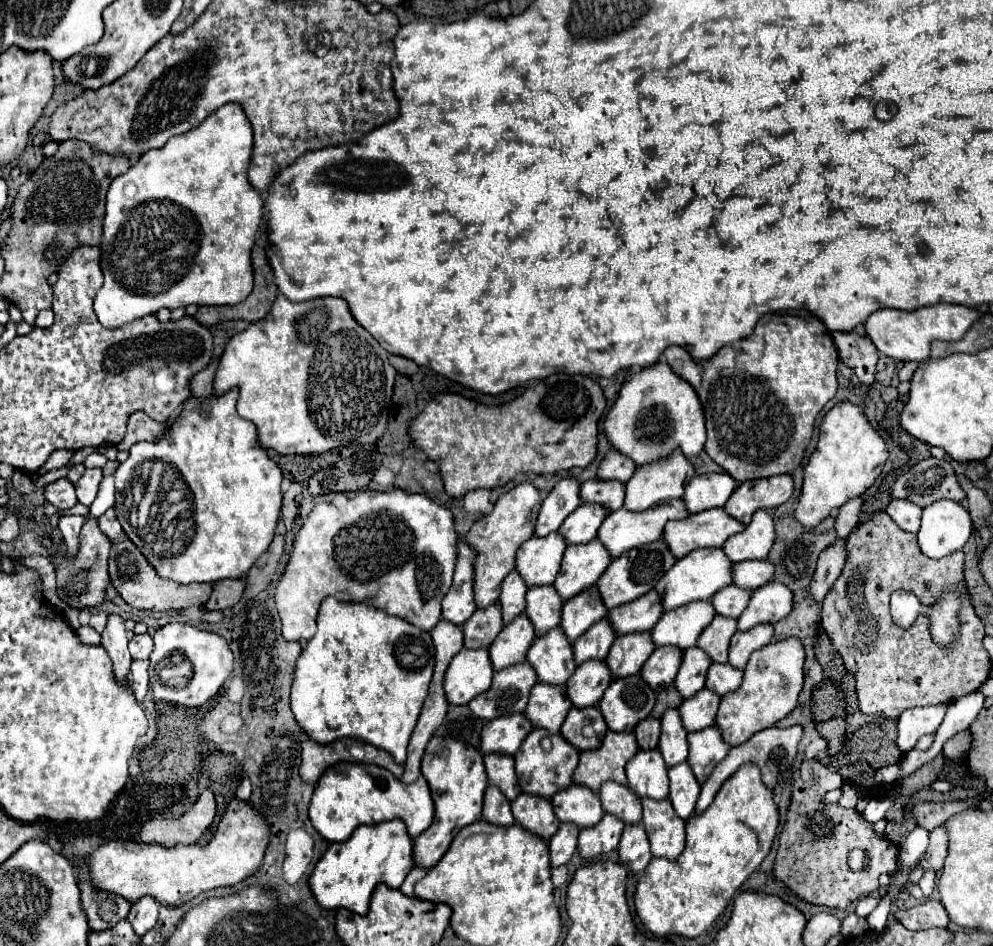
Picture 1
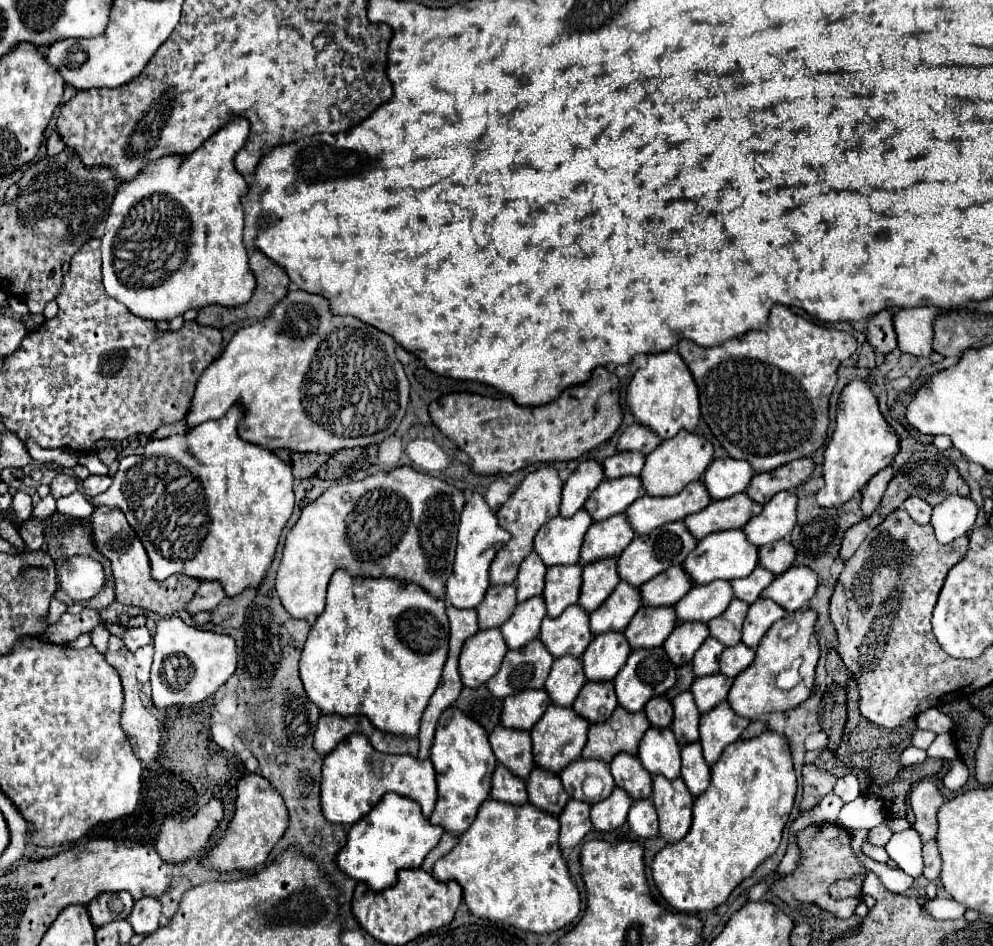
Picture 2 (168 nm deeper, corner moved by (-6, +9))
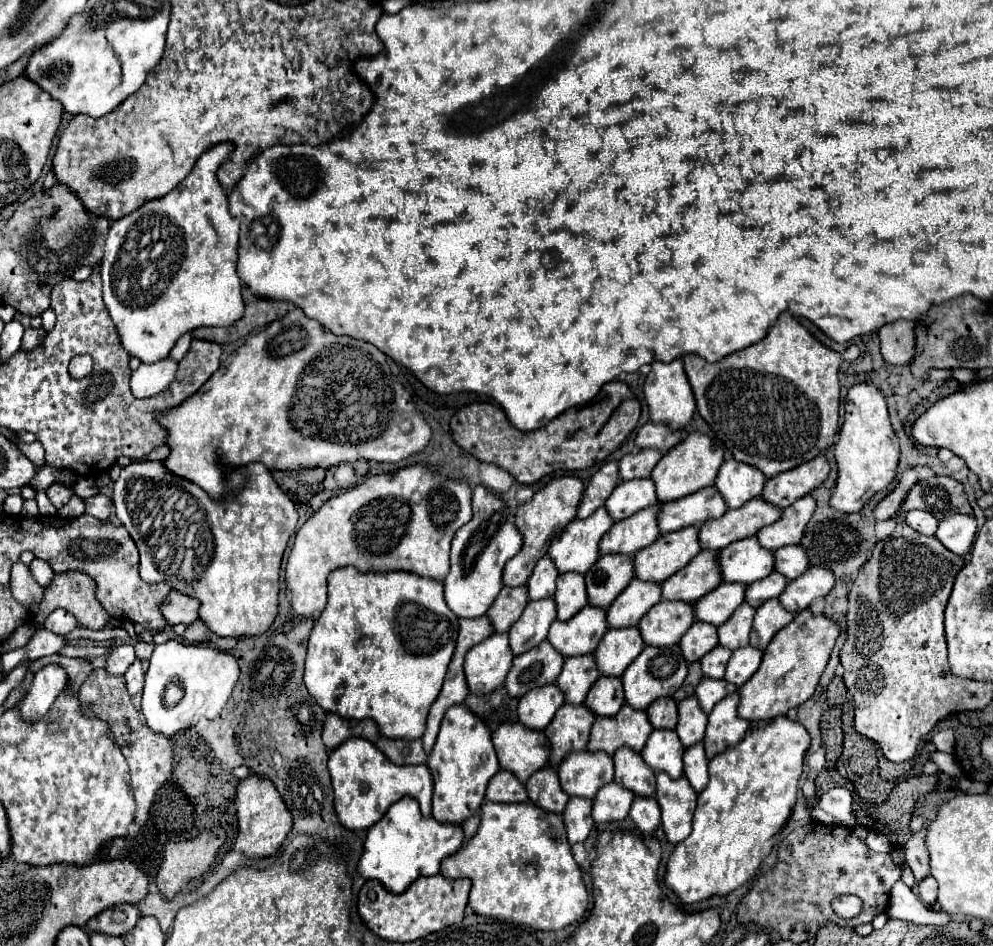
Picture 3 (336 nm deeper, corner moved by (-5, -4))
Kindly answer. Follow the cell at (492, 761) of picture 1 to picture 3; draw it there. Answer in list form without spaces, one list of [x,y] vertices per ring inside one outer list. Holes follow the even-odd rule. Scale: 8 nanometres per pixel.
[[[504,723],[492,735],[492,741],[494,741],[496,753],[498,753],[500,767],[506,769],[506,771],[512,771],[522,783],[526,783],[534,771],[542,769],[548,763],[552,747],[550,747],[550,741],[546,741],[546,739],[548,737],[544,735],[544,731],[528,729],[522,723]]]

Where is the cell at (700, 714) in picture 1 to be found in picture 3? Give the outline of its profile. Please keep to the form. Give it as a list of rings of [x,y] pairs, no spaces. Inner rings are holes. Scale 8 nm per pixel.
[[[704,677],[698,687],[696,687],[696,697],[700,701],[700,707],[704,711],[712,711],[712,707],[722,701],[728,693],[734,693],[736,687],[732,683],[728,683],[726,679],[710,679],[710,677]]]

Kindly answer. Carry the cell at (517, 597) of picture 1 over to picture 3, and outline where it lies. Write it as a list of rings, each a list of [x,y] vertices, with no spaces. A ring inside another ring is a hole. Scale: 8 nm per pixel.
[[[546,555],[542,557],[536,567],[534,567],[534,573],[528,581],[528,593],[530,593],[530,599],[538,601],[538,599],[544,599],[544,597],[554,597],[554,591],[556,591],[556,577],[558,577],[558,569],[554,565],[554,561]]]

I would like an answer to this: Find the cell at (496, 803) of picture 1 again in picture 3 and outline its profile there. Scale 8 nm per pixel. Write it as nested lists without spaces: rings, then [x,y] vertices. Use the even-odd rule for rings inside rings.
[[[500,769],[488,783],[486,799],[496,803],[526,803],[528,793],[522,781],[518,781],[510,771]]]

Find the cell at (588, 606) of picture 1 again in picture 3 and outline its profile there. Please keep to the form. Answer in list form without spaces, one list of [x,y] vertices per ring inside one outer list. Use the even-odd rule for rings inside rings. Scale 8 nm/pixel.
[[[608,553],[586,573],[588,601],[594,607],[608,609],[634,577],[634,559],[630,555]]]

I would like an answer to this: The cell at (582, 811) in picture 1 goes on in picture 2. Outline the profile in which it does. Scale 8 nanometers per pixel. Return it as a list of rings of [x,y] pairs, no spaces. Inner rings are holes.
[[[579,758],[579,760],[575,760],[573,764],[569,764],[559,774],[559,778],[563,782],[563,788],[569,794],[569,798],[575,798],[575,800],[581,800],[581,802],[589,802],[591,804],[591,800],[583,794],[583,782],[585,782],[587,776],[599,776],[603,780],[605,788],[603,788],[599,800],[605,800],[613,792],[615,782],[611,778],[609,766],[603,764],[603,762],[583,762],[583,758]]]

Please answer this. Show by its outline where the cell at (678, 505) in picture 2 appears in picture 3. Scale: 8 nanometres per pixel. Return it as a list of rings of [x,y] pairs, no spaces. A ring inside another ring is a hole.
[[[704,487],[698,495],[688,495],[686,499],[678,499],[678,503],[662,505],[658,515],[660,531],[670,533],[690,525],[702,525],[708,519],[722,517],[726,513],[726,501],[716,487]]]

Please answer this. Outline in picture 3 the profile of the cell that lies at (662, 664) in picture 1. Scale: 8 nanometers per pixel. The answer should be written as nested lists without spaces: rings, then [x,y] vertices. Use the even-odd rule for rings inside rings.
[[[696,621],[680,641],[682,653],[686,655],[688,663],[700,661],[716,645],[718,645],[718,627],[702,621]]]

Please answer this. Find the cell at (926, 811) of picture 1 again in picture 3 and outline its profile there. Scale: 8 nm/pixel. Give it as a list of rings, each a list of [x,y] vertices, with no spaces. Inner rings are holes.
[[[926,829],[914,833],[908,843],[904,845],[904,853],[906,853],[906,861],[908,861],[908,867],[912,869],[916,881],[920,879],[926,879],[930,875],[930,857],[928,857],[928,851],[926,851]]]

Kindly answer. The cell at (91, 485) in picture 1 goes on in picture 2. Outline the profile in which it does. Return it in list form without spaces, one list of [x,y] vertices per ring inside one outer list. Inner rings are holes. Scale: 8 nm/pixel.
[[[91,474],[89,478],[85,478],[81,482],[81,486],[83,486],[83,492],[87,496],[97,496],[97,494],[105,492],[111,486],[111,476],[93,476]]]

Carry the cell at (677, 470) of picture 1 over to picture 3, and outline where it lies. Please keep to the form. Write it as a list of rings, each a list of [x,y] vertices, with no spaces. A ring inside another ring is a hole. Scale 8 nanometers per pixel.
[[[698,431],[688,433],[686,439],[682,439],[682,443],[678,443],[676,447],[672,447],[662,457],[662,461],[658,461],[658,465],[652,471],[658,499],[660,501],[676,501],[676,499],[682,499],[690,493],[700,491],[708,485],[714,485],[714,479],[718,475],[722,461],[724,461],[722,447],[716,447],[708,435],[698,433]]]

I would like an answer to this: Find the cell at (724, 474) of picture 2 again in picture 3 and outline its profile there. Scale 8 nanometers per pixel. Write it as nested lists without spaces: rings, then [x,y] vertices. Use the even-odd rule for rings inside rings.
[[[728,459],[718,473],[716,487],[722,493],[726,505],[730,509],[742,507],[746,501],[762,495],[766,477],[762,471],[748,463],[740,463],[736,459]]]

